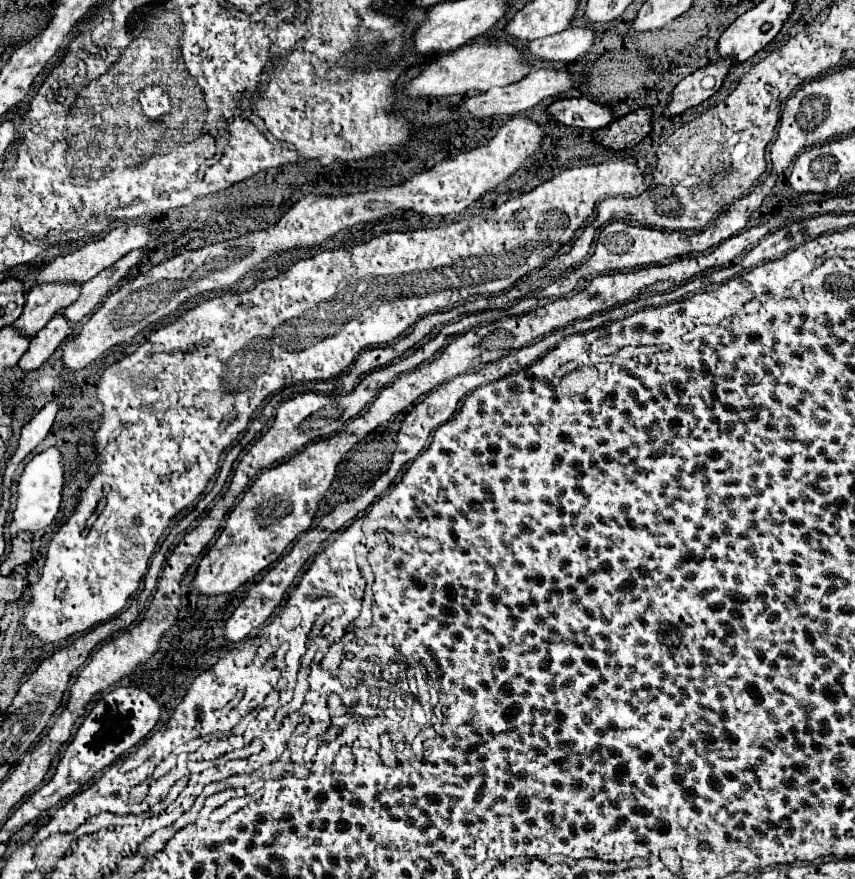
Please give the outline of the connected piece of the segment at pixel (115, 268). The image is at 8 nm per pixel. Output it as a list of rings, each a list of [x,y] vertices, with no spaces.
[[[144,247],[136,249],[128,255],[124,255],[120,261],[116,261],[112,267],[100,271],[96,277],[86,281],[80,297],[72,305],[68,305],[68,309],[64,309],[64,317],[68,317],[68,321],[72,321],[72,323],[78,323],[82,317],[94,313],[94,309],[106,299],[106,295],[112,291],[112,287],[118,285],[120,279],[126,277],[132,267],[142,263],[146,253],[148,251]]]

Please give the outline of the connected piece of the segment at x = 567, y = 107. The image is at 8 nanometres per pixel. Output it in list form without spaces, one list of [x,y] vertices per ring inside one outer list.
[[[576,97],[556,99],[552,105],[548,105],[546,113],[558,123],[578,129],[602,129],[612,121],[612,113],[604,105]]]

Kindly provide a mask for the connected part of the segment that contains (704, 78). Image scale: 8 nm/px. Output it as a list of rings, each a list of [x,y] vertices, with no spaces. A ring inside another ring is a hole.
[[[722,59],[714,65],[702,67],[696,73],[688,75],[686,79],[682,79],[670,93],[670,103],[664,107],[664,115],[676,115],[682,113],[694,105],[700,105],[702,101],[706,101],[710,95],[714,95],[720,85],[724,75],[730,71],[732,61],[730,59]]]

